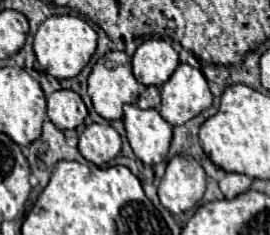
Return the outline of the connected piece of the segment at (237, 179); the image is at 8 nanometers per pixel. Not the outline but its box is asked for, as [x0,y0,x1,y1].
[219,174,251,200]

